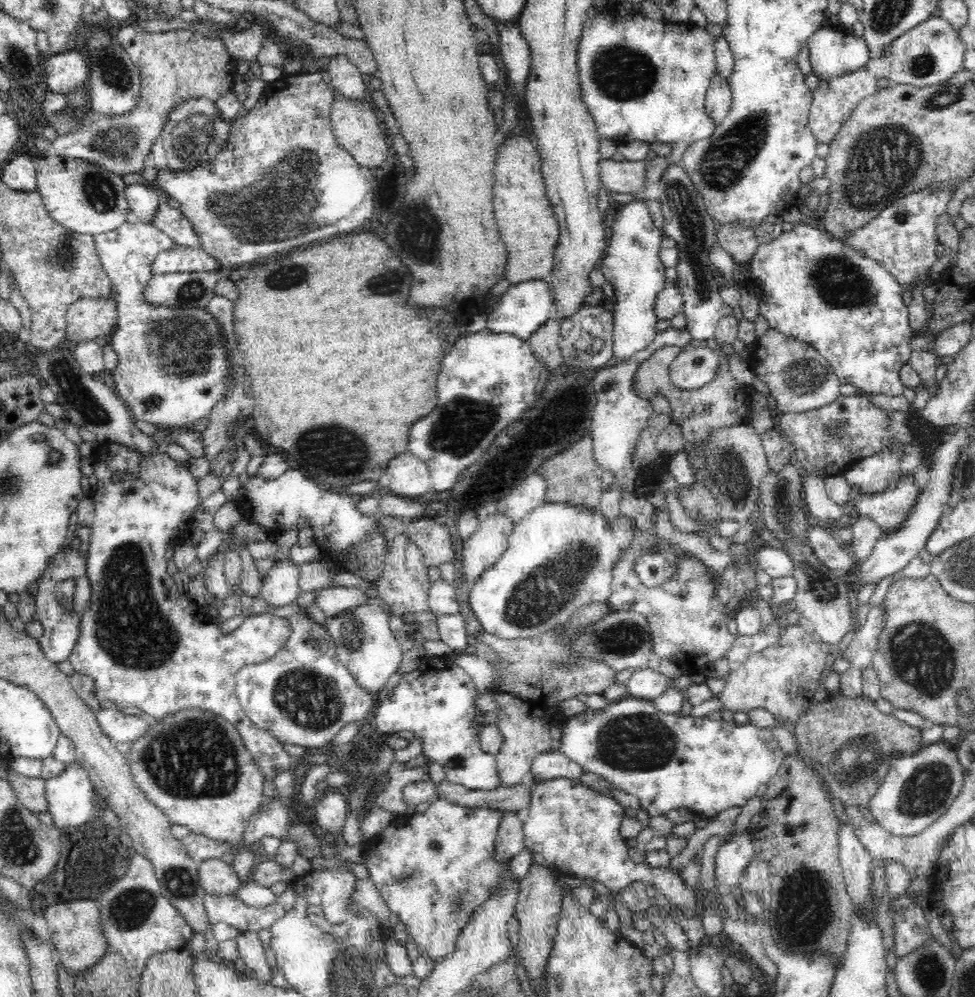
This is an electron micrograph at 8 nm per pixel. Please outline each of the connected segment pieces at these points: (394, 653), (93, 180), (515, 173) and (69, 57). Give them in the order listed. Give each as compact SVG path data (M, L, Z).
M370 601L339 615L336 618L327 617L324 625L335 642L338 658L348 667L356 684L376 697L388 678L398 671L404 651L392 624L393 617L378 601Z
M50 153L36 160L36 176L37 189L49 215L67 231L94 237L126 223L130 211L125 197L127 185L119 174L82 158Z
M512 134L499 143L493 195L498 230L507 250L505 279L512 285L546 280L555 269L555 250L560 231L546 194L541 157L524 134Z
M69 50L48 56L47 60L44 62L47 90L66 94L87 83L89 67L85 63L84 53Z

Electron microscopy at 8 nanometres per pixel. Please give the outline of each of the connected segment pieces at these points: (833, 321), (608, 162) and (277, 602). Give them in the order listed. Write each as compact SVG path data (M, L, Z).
M808 221L799 225L794 225L790 232L782 232L776 239L769 243L758 245L754 256L750 260L751 278L756 284L758 292L759 314L767 319L770 329L778 329L782 334L794 338L801 343L812 345L833 368L834 373L840 379L841 384L852 384L857 386L862 393L886 394L888 396L900 396L904 392L903 382L899 377L899 370L906 365L910 358L910 339L915 336L911 329L910 317L908 317L908 307L902 302L903 286L896 282L894 277L883 267L882 263L874 258L854 250L850 245L845 244L830 231L820 232L818 228L812 228L812 223Z
M601 159L599 164L601 186L609 192L636 194L646 188L645 161Z
M291 560L276 561L263 577L258 597L280 608L296 602L301 588L298 585L299 566Z

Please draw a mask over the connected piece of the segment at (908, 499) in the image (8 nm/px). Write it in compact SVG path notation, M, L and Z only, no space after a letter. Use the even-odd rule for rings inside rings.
M907 473L901 475L901 482L896 490L880 494L850 493L850 501L854 501L854 509L859 515L868 516L879 525L883 534L892 534L900 524L908 518L912 506L920 496L916 480Z

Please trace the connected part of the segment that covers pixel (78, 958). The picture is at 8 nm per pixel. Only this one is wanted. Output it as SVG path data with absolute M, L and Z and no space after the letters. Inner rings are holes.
M71 900L70 902L54 903L46 908L43 916L46 919L51 944L54 946L59 963L63 964L74 977L90 970L107 953L108 941L101 934L98 902Z

